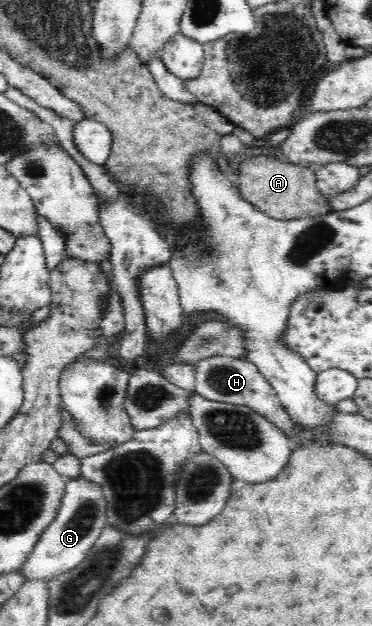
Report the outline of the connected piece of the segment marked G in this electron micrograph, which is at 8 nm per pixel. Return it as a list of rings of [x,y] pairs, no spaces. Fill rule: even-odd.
[[[66,479],[66,495],[58,518],[44,531],[19,573],[26,582],[48,583],[82,563],[106,526],[106,502],[102,492],[87,479]]]

